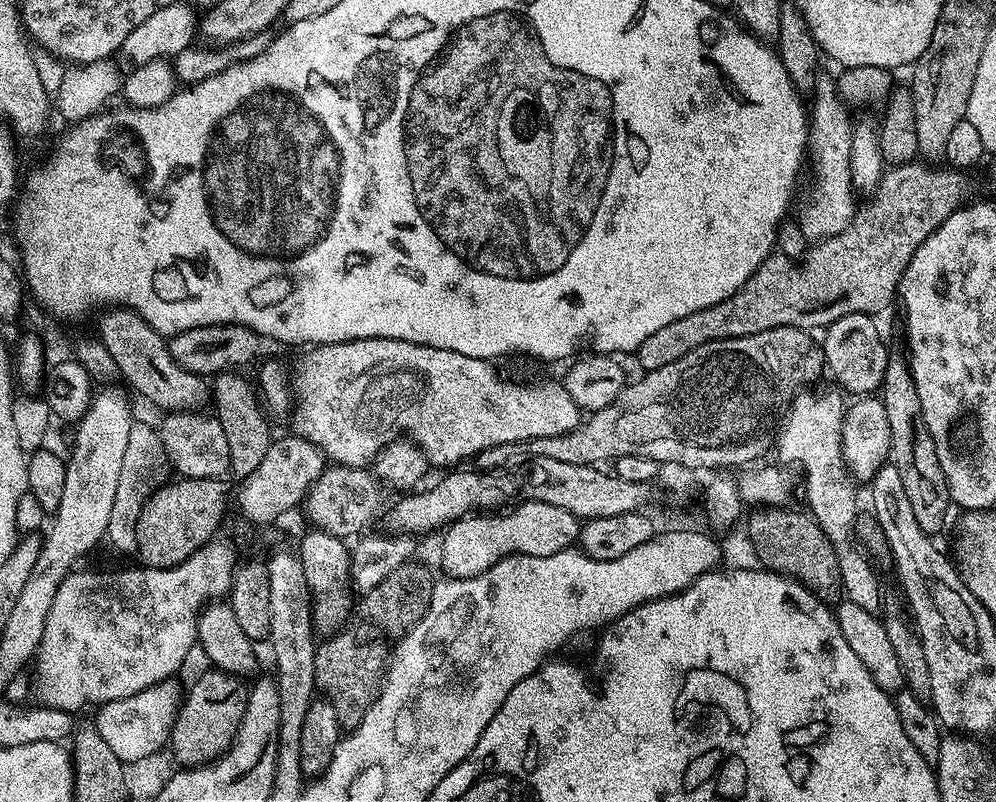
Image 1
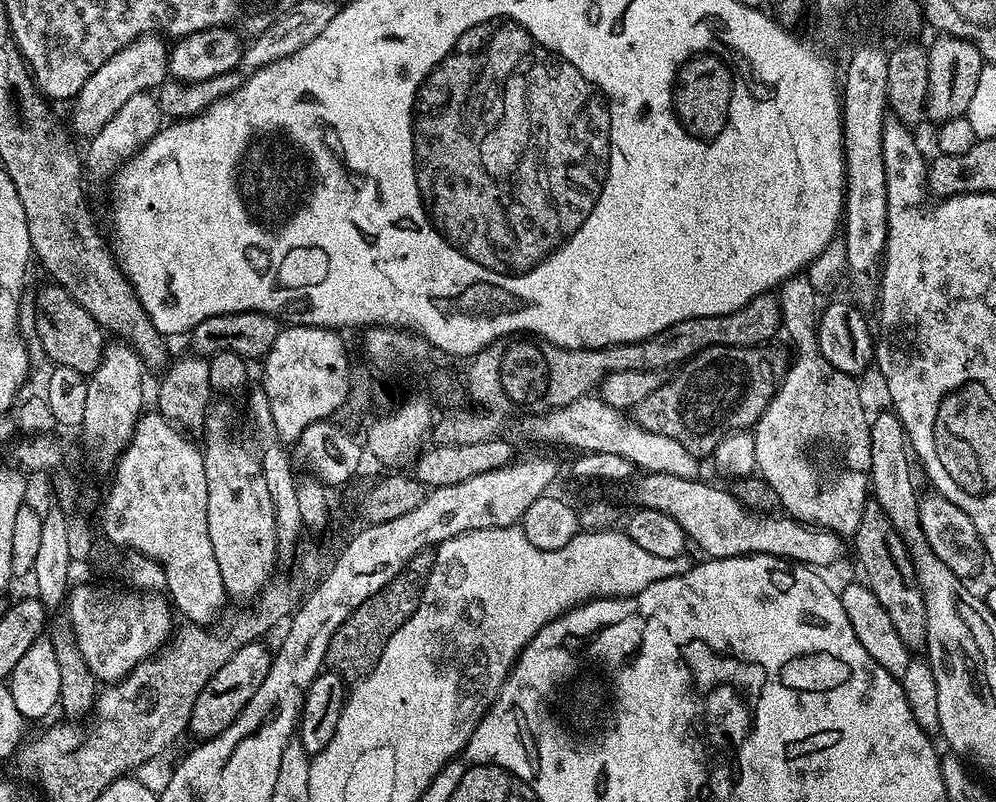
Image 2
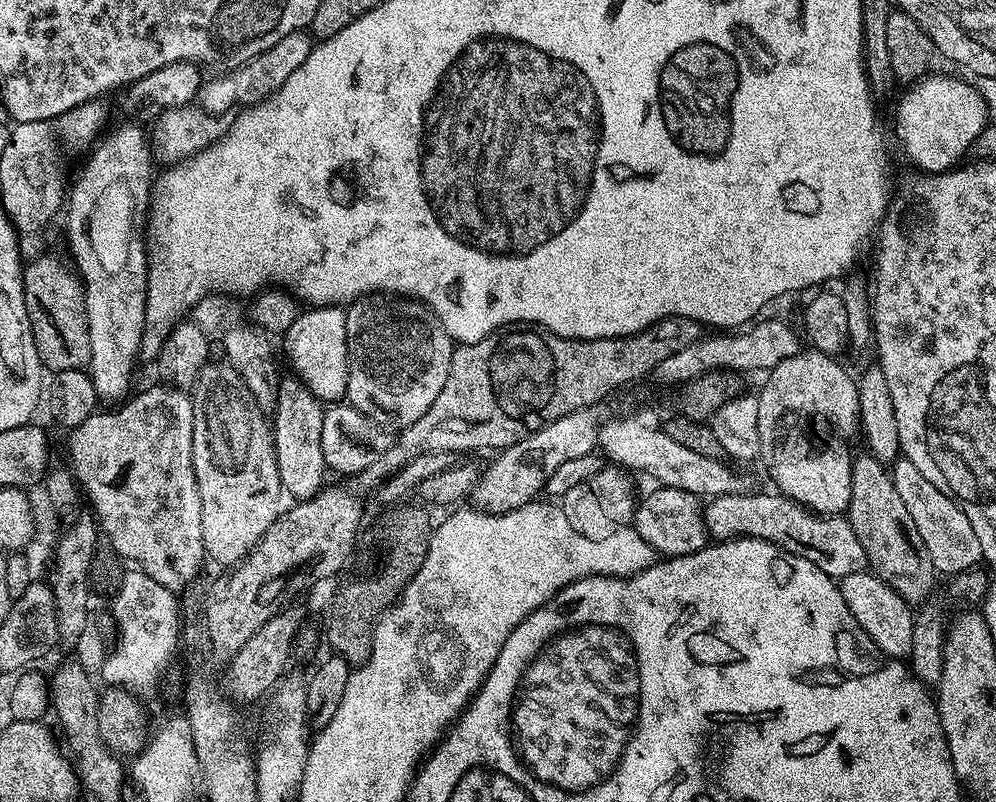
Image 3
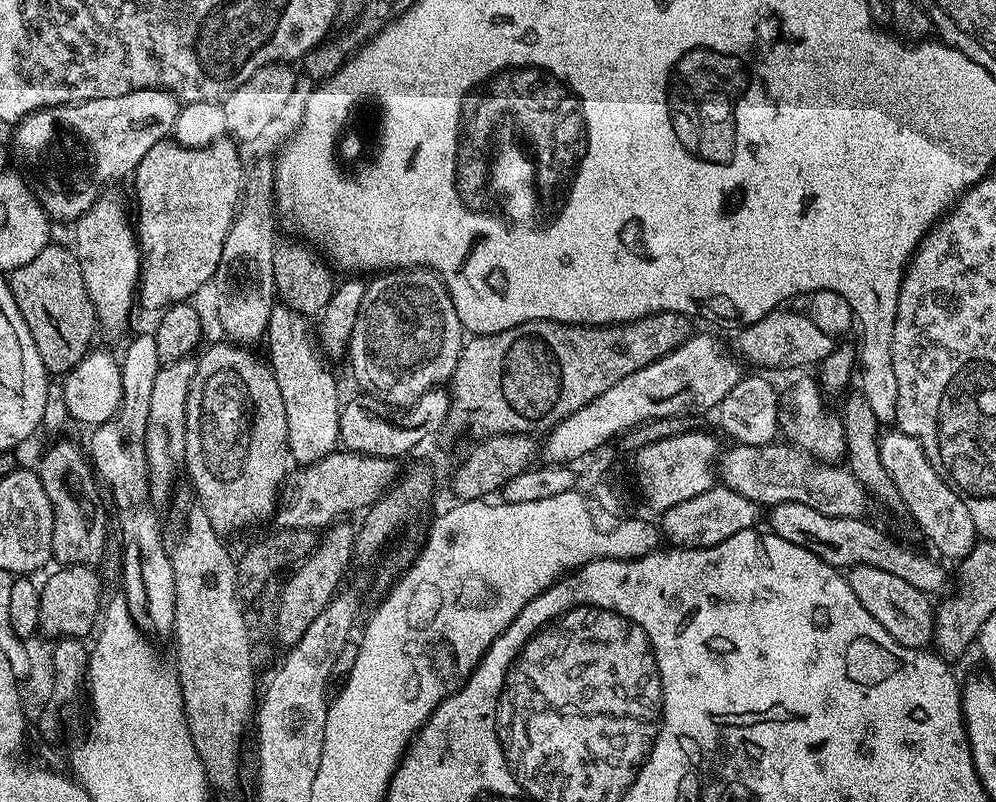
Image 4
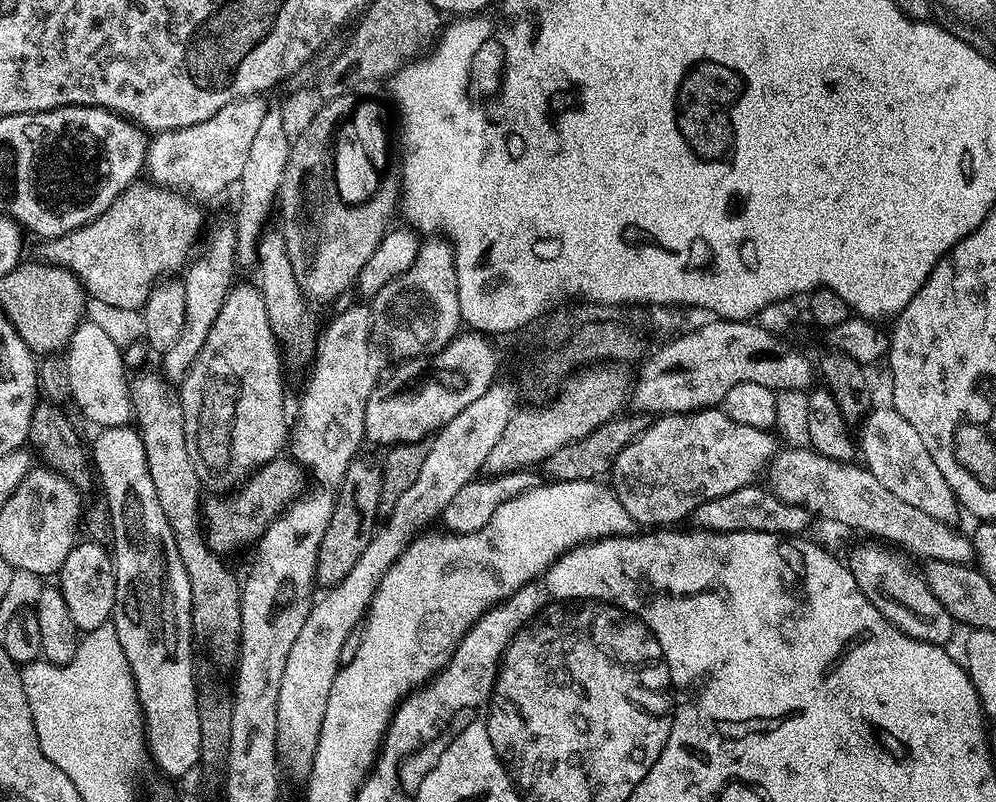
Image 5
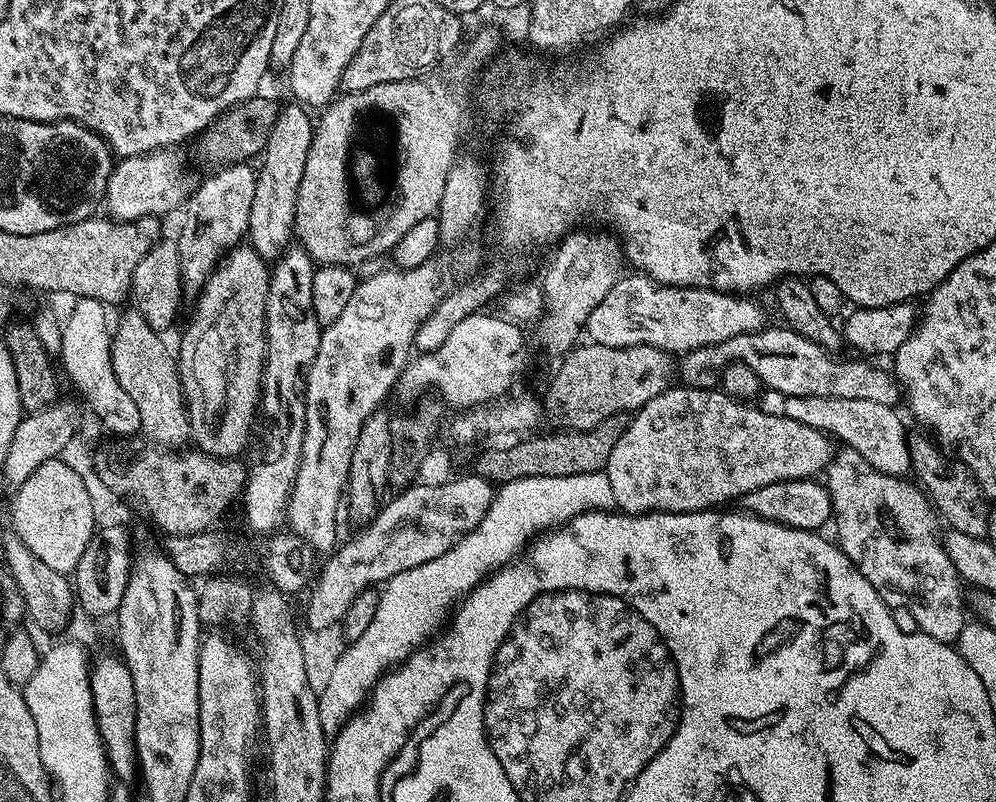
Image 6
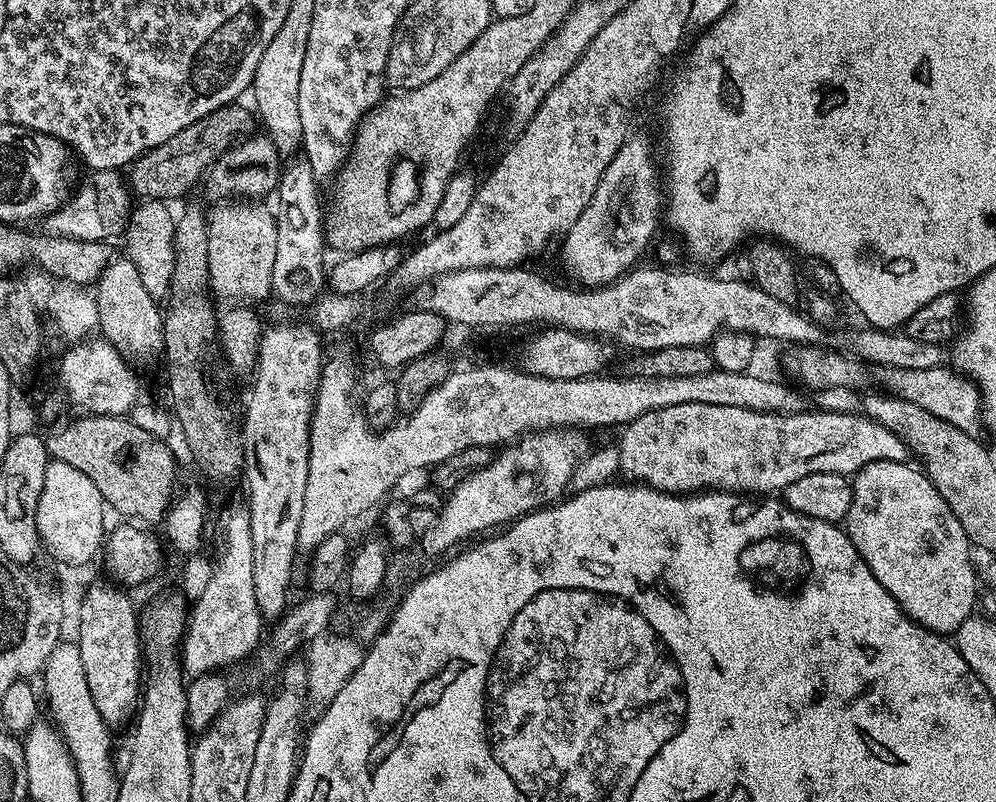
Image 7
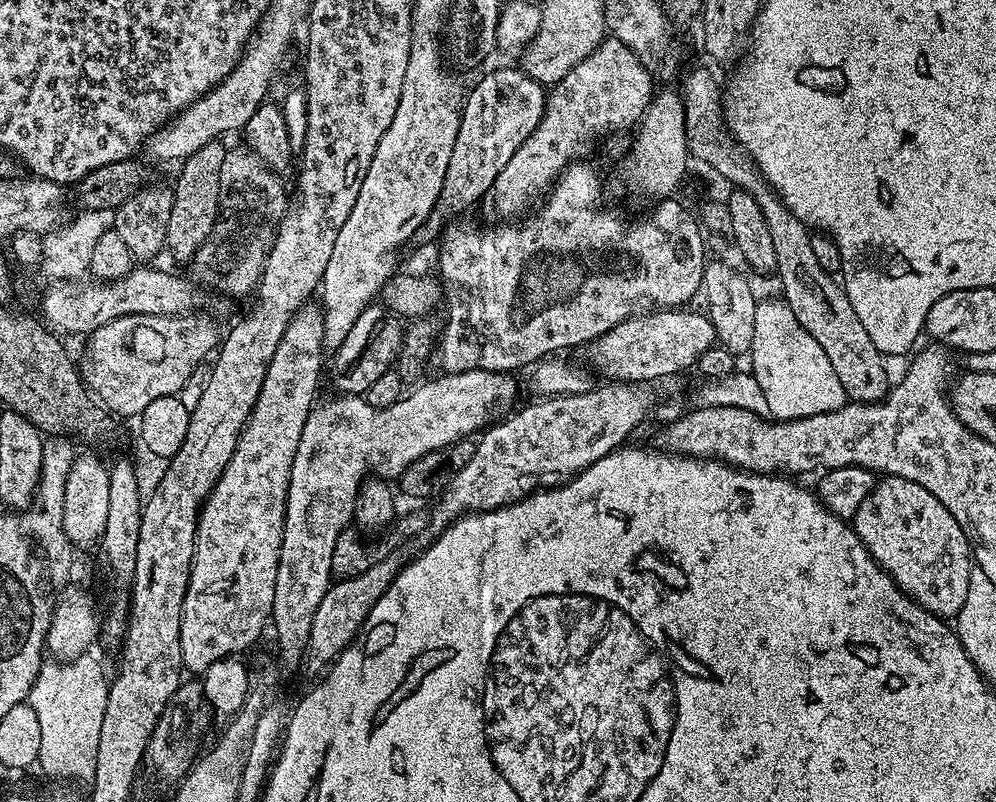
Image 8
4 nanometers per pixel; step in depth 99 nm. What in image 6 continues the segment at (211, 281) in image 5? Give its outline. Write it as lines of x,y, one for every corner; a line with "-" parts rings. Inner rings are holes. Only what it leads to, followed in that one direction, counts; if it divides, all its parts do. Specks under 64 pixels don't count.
245,162
225,164
213,172
216,172
213,176
206,177
196,189
191,189
182,208
184,221
180,224
180,236
175,237
180,255
180,281
184,283
185,297
199,297
213,268
220,263
220,257
228,249
237,247
248,234
250,202
254,202
257,169

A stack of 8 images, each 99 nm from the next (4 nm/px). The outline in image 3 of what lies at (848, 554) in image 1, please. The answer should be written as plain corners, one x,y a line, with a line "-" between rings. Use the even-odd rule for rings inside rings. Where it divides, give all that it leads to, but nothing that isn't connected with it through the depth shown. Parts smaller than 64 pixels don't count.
801,350
798,354
794,354
794,358
786,358
786,362
782,362
778,366
774,366
767,373
768,381
764,384
764,389
758,392
756,400
758,402
758,436
761,439
760,456
762,460
768,463
768,472
772,475
772,480
777,489
783,495
789,496
790,499
798,501
801,505
811,509
820,515
841,515
847,511
850,500
850,482
852,481
852,462
854,459
854,451
848,443
852,440
852,435
857,435
860,427
860,391
857,381
852,381
852,376
846,369
840,365
839,359
826,355
825,352
815,350

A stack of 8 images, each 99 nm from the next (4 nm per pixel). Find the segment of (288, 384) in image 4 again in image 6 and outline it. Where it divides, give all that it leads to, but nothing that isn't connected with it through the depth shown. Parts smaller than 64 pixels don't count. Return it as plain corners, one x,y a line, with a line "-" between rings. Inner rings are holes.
299,102
285,103
281,107
270,130
269,140
262,153
261,164
258,164
256,185
254,186
254,202
250,202
250,222
247,239
250,247
266,262
280,259
280,253
288,249
294,240
296,226
296,199
298,186
302,180
302,170
306,166
306,154
310,152
313,117
309,109

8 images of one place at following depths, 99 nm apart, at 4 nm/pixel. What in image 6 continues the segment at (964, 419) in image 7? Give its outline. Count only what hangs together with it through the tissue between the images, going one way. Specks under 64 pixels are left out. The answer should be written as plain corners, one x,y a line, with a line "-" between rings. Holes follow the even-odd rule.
767,326
757,332
740,333
717,344
704,345
692,352
683,353
678,364
678,376
685,385
694,388
711,388
717,383
723,369
730,363
745,363
757,375
765,389
780,391
788,396
817,398
860,398
867,401
899,405
902,389
891,371
879,368
879,363
864,358
843,360
840,354
828,352
822,346
802,338
787,326

